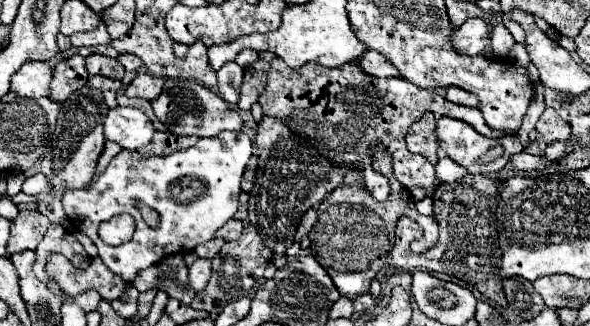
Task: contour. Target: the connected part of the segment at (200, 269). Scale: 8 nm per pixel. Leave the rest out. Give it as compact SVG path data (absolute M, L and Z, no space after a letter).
M198 258L190 266L190 286L196 292L200 292L202 288L206 288L206 284L210 280L210 266L212 266L212 262L210 260L202 260L202 258Z

